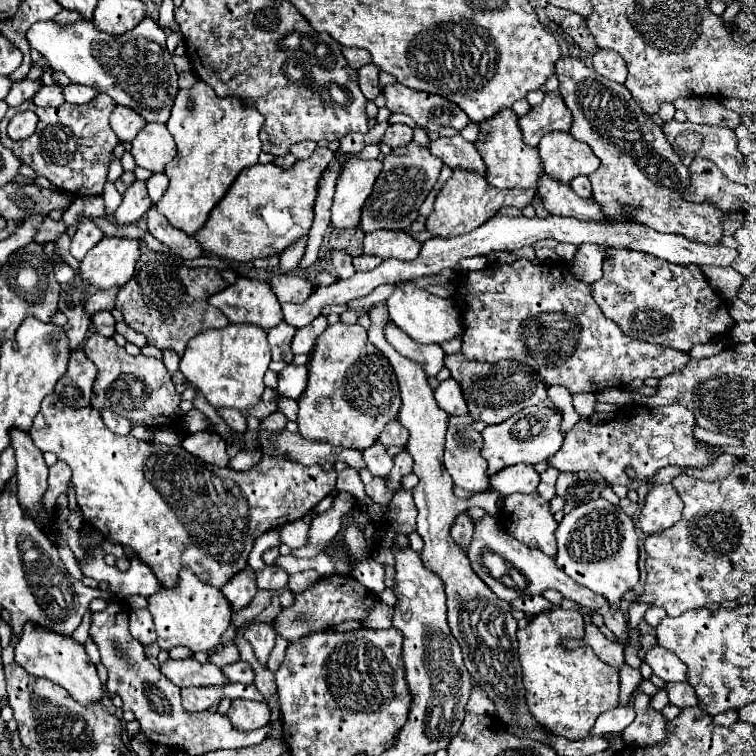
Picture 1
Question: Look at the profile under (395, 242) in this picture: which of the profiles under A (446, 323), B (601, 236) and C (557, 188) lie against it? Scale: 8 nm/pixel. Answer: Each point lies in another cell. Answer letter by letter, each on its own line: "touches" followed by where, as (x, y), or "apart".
A: apart
B: touches (405, 260)
C: apart

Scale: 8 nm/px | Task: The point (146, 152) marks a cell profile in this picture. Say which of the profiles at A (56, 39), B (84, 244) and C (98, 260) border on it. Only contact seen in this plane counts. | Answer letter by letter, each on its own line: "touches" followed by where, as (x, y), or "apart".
A: touches (156, 122)
B: apart
C: apart

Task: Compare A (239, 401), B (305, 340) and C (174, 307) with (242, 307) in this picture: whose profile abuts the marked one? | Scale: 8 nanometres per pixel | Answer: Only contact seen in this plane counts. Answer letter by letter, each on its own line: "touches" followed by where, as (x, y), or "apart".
A: touches (249, 323)
B: apart
C: touches (215, 306)

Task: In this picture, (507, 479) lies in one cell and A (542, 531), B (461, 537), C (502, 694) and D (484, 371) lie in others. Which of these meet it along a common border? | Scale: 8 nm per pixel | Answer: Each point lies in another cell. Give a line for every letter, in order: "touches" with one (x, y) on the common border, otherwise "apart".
A: touches (521, 492)
B: apart
C: touches (498, 492)
D: apart

